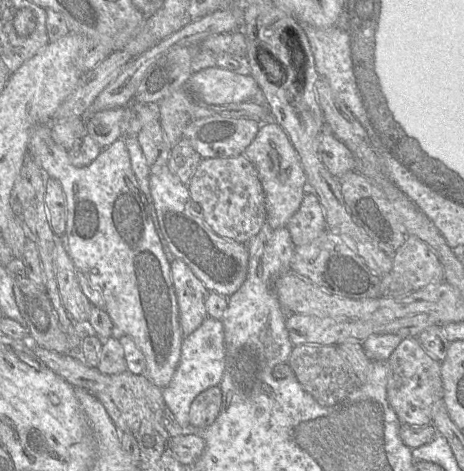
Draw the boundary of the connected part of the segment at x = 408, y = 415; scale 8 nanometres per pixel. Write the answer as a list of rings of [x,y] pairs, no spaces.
[[[406,337],[392,352],[387,364],[387,400],[402,424],[426,426],[432,422],[433,403],[443,397],[441,362],[425,351],[417,337]]]

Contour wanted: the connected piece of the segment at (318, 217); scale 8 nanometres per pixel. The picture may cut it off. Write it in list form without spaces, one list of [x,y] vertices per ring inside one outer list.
[[[307,190],[299,209],[289,219],[286,227],[296,247],[309,244],[328,229],[324,210],[311,190]]]

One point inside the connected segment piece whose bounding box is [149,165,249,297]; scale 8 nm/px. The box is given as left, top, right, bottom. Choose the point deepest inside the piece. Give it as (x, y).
(221, 264)

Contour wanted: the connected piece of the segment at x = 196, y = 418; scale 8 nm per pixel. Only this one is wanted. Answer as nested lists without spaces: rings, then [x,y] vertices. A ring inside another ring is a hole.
[[[212,386],[198,394],[190,405],[189,423],[192,427],[205,428],[218,417],[222,406],[222,391]]]

